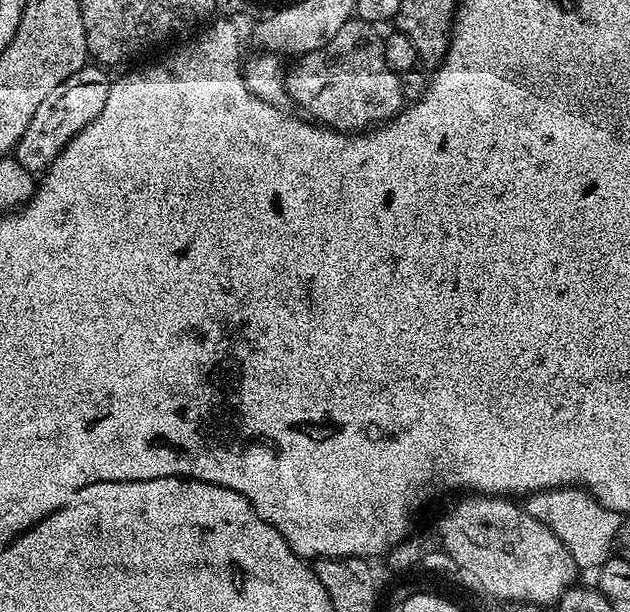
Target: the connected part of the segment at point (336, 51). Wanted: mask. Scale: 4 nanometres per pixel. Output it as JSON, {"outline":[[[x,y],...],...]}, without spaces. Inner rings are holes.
{"outline":[[[351,17],[326,46],[307,51],[305,55],[295,58],[291,67],[289,64],[284,75],[285,98],[290,98],[292,102],[303,107],[311,120],[336,131],[361,133],[367,128],[373,129],[393,119],[404,106],[402,81],[399,72],[393,71],[388,61],[384,61],[384,35],[378,31],[381,30],[375,24]]]}

